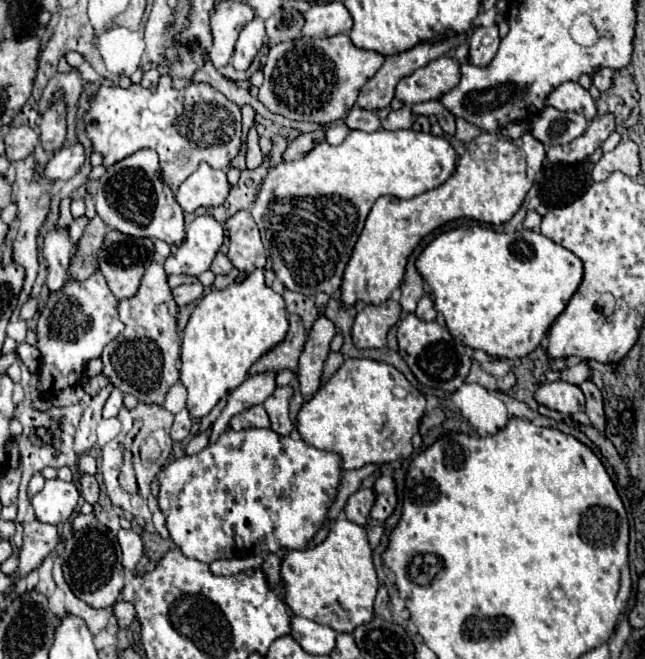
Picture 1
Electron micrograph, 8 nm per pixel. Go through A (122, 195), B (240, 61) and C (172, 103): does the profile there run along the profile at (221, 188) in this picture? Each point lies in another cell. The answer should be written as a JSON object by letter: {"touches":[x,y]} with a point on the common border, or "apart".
{"A":{"touches":[177,202]},"B":"apart","C":{"touches":[196,169]}}

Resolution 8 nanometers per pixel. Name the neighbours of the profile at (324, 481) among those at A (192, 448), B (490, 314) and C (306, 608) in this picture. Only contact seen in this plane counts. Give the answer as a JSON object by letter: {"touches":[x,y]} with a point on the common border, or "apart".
{"A":{"touches":[198,451]},"B":"apart","C":{"touches":[293,549]}}

